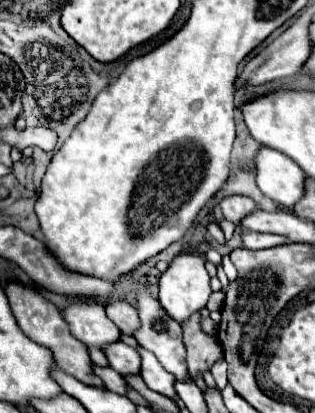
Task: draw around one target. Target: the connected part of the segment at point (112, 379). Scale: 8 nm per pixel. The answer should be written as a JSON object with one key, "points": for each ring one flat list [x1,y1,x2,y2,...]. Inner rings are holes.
{"points":[[95,366,93,370,99,374,99,378,105,382,105,386,107,386,111,392,115,392,115,394,127,394,127,392,129,392,127,380,125,380,121,374,117,374,115,370,111,370,111,368,101,368,101,366]]}

